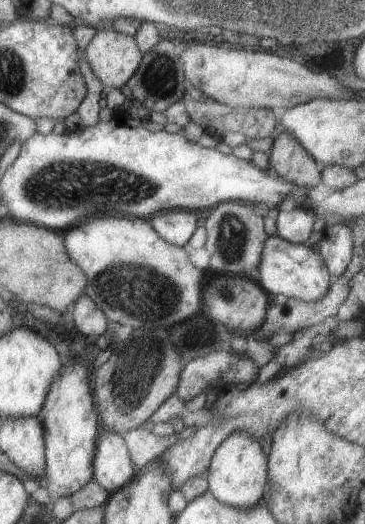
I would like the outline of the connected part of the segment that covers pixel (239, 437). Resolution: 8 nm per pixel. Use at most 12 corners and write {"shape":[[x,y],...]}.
{"shape":[[241,430],[221,440],[206,471],[218,502],[252,508],[268,455]]}

